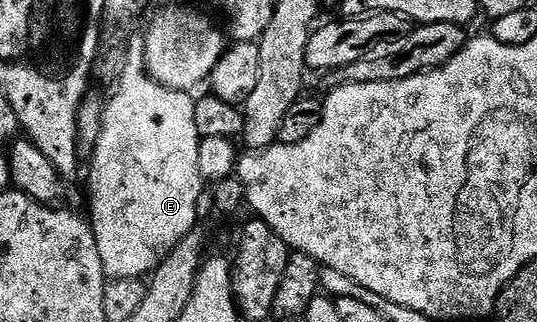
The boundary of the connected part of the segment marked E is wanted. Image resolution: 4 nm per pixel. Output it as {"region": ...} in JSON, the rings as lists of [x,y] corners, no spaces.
{"region":[[[131,40],[128,45],[129,48],[130,58],[127,59],[126,66],[122,69],[122,78],[118,81],[118,90],[105,102],[100,139],[92,154],[94,162],[90,165],[90,213],[88,212],[88,220],[94,229],[94,238],[98,244],[100,259],[104,263],[104,271],[110,281],[132,279],[133,277],[145,278],[147,275],[153,274],[163,257],[174,248],[174,245],[180,243],[180,239],[187,237],[199,224],[198,204],[202,201],[202,188],[204,188],[204,182],[200,175],[200,138],[196,131],[196,119],[194,118],[195,98],[189,92],[169,89],[158,81],[151,79],[150,74],[146,71],[144,45],[141,40]]]}

